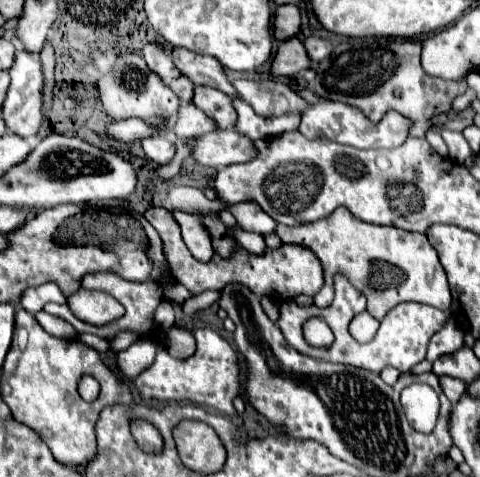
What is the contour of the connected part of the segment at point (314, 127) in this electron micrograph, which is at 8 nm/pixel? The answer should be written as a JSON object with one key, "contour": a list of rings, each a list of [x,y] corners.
{"contour":[[[319,100],[305,110],[299,130],[309,138],[315,138],[323,132],[323,136],[327,136],[329,140],[335,140],[339,144],[347,144],[353,148],[397,148],[407,140],[411,124],[413,124],[411,120],[407,120],[395,110],[387,112],[379,122],[371,122],[357,108],[349,108],[343,102]]]}

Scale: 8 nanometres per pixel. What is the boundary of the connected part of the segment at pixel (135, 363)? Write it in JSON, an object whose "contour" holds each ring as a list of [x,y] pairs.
{"contour":[[[158,333],[156,338],[137,340],[133,346],[129,346],[127,350],[117,354],[117,368],[125,378],[133,380],[135,376],[139,376],[145,368],[149,368],[153,364],[153,360],[155,360],[155,340],[159,340],[159,344],[163,344],[165,336]]]}

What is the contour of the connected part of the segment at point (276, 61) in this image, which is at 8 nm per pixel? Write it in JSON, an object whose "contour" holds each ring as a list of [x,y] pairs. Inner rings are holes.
{"contour":[[[293,36],[291,40],[285,40],[279,46],[279,50],[271,62],[271,74],[273,76],[295,76],[299,70],[305,70],[309,66],[311,66],[311,62],[307,60],[303,42]]]}

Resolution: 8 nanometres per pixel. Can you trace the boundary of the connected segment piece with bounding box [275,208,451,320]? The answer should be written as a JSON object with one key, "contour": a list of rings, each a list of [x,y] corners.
{"contour":[[[337,208],[331,216],[311,224],[301,224],[299,228],[277,224],[275,234],[281,242],[309,246],[319,256],[325,274],[325,286],[313,298],[313,304],[319,308],[331,306],[337,274],[347,276],[347,280],[367,298],[367,312],[377,320],[383,320],[387,310],[407,300],[429,302],[443,312],[451,306],[447,276],[425,234],[407,232],[395,226],[367,224],[351,216],[347,208]]]}

